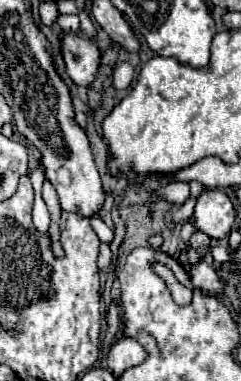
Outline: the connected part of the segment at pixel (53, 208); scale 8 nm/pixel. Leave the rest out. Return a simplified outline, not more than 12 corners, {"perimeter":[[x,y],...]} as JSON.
{"perimeter":[[45,179],[42,197],[50,213],[52,249],[62,257],[59,220],[61,207],[52,184]]}

